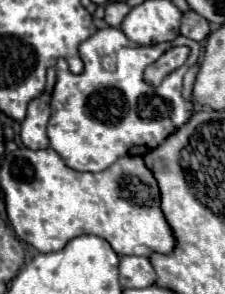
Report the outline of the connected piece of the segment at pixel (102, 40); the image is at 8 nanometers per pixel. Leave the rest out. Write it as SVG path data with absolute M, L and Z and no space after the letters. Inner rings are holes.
M108 26L108 28L96 30L78 48L80 58L84 62L82 74L72 74L70 66L64 58L60 58L56 64L56 86L52 92L52 104L50 104L52 114L48 120L50 148L56 150L64 158L66 166L70 166L72 170L86 170L86 172L100 172L100 170L106 170L108 166L112 166L122 156L144 156L146 152L154 150L170 134L174 134L180 126L184 126L194 112L192 102L184 102L184 98L182 98L182 78L188 72L188 68L192 68L198 62L200 50L202 48L196 40L190 40L182 34L178 34L172 42L140 46L140 44L128 40L120 28ZM182 44L190 48L190 56L188 56L186 64L182 68L170 72L158 88L144 84L144 80L142 80L144 68L148 64L156 62L172 46L182 46Z

